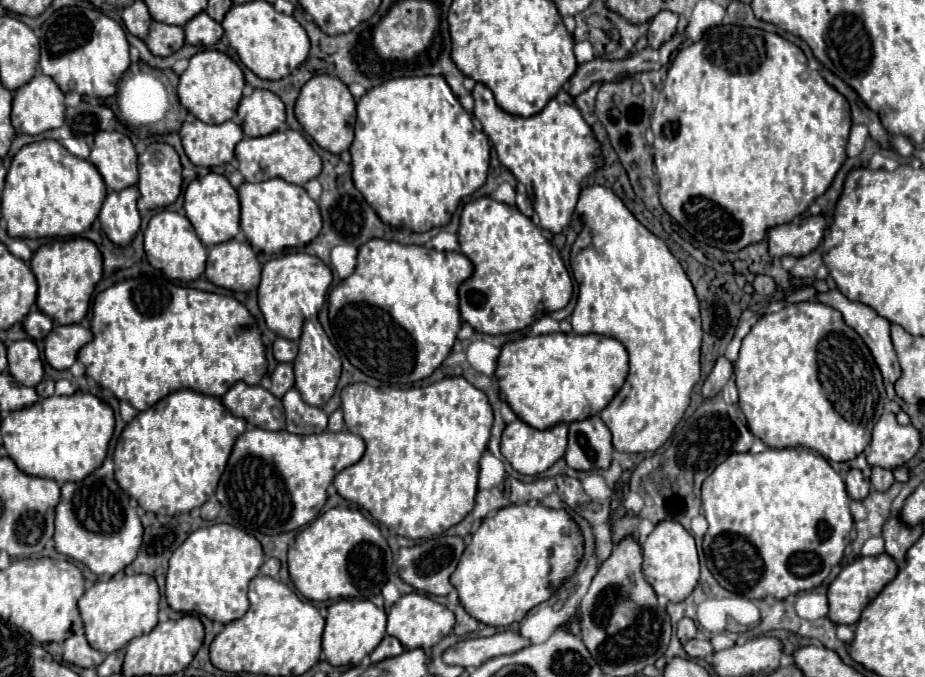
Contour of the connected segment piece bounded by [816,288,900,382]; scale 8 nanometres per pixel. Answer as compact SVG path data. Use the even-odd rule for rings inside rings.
M832 288L832 290L828 290L828 292L818 292L818 294L816 294L816 300L822 302L822 304L828 304L828 306L832 306L832 308L836 308L836 310L842 312L844 322L846 322L850 328L854 328L854 330L860 334L860 338L868 344L868 348L870 348L870 352L872 352L872 356L874 356L874 360L876 360L876 364L878 364L878 368L880 368L880 372L882 372L882 376L884 376L886 380L894 382L894 380L900 378L900 364L898 364L894 346L892 346L892 340L890 340L890 322L888 322L886 318L882 318L874 308L870 308L870 306L866 306L866 304L848 300L838 288Z

